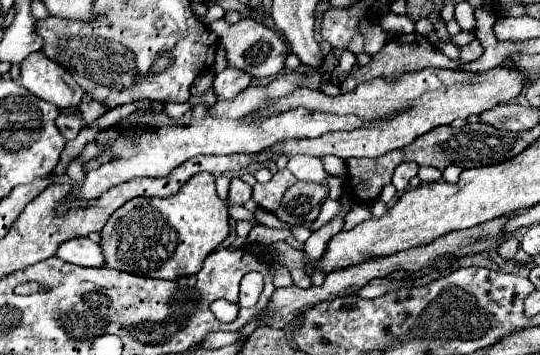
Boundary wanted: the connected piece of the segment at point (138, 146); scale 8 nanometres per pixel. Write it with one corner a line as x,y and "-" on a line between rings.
292,109
280,115
266,117
262,121
256,121
252,117
242,119
202,119
194,121
190,127
169,125
174,118
165,111
159,113
145,113
140,118
150,118
158,122
158,131
130,131
122,133
117,128
100,131
94,142
101,147
102,152
120,155
118,159
100,165
98,169
92,169
86,173
84,185
80,187
78,201
88,203
92,199
98,199
104,191
108,191
114,185
120,185
124,181
130,181
132,177
166,177
172,169
176,169
180,163
184,163
190,157
196,155
234,155
234,153
258,153
266,147
272,147
274,143
280,143
284,139
300,139
300,137
320,137
330,131
350,131
362,125
362,121
356,115
330,115
330,113
310,113
306,109

